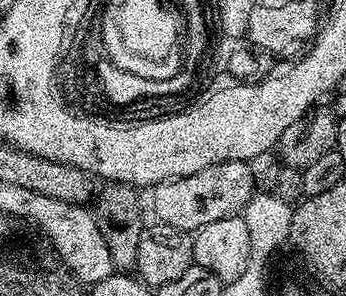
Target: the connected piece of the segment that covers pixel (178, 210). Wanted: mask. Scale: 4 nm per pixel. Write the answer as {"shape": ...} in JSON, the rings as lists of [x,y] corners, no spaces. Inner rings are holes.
{"shape":[[[233,159],[208,165],[208,169],[200,169],[200,173],[192,173],[188,177],[158,184],[152,191],[154,219],[159,224],[193,233],[208,225],[208,221],[220,221],[229,215],[239,214],[246,202],[256,194],[254,171],[250,167],[253,166],[247,160]]]}

